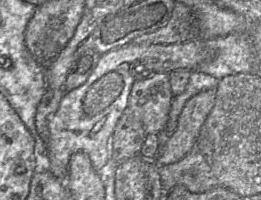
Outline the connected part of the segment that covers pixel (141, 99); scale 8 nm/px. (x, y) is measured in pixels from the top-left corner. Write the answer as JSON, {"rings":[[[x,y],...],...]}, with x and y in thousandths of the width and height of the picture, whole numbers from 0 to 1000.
{"rings":[[[598,365],[513,410],[490,545],[540,605],[559,670],[609,670],[640,625],[663,485],[648,365]]]}

